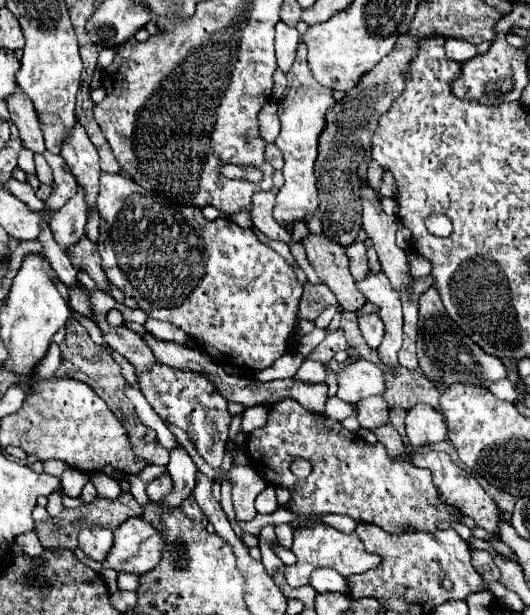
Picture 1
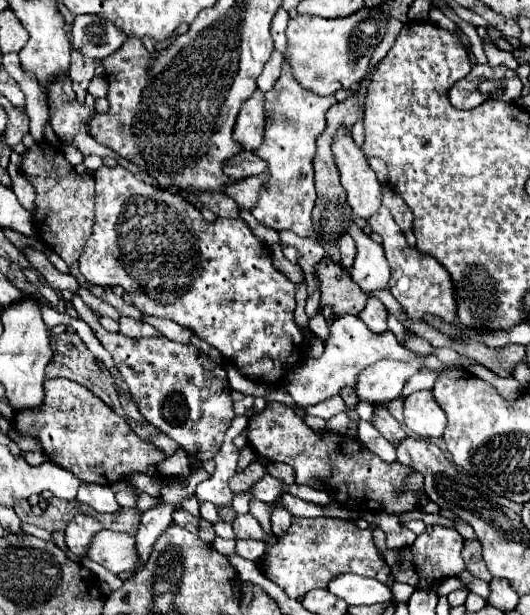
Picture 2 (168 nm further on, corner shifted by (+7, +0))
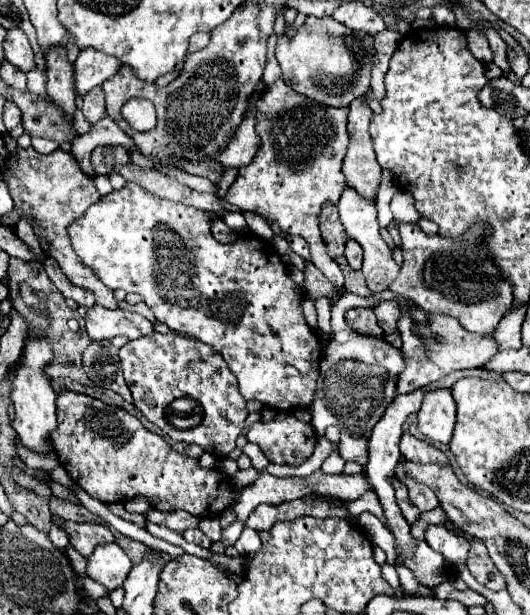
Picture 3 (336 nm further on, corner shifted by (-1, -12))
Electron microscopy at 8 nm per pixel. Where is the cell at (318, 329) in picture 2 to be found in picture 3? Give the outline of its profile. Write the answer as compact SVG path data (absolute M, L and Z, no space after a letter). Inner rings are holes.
M305 260L305 284L303 284L303 290L307 290L309 298L325 296L325 298L331 300L331 298L341 294L341 292L335 292L333 284L307 260Z

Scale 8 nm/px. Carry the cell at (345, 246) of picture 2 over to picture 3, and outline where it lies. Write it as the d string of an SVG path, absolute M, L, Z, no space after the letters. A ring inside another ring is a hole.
M347 240L347 244L345 244L345 258L347 258L351 268L359 270L361 268L361 260L363 260L363 248L355 240Z

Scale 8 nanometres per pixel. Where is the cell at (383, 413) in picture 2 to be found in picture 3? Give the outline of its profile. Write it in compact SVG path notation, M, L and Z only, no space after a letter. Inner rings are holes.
M407 432L401 438L401 454L403 454L403 458L407 458L411 462L439 464L439 466L449 464L447 456L439 448L435 448L433 444L419 440L419 438L415 438L413 434L407 434Z

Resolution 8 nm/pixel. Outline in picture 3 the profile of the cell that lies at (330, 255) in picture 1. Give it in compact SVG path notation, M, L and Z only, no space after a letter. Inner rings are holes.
M357 308L357 310L349 310L345 314L345 320L347 324L363 334L363 336L373 336L373 338L383 338L383 328L377 324L377 318L373 314L373 310L363 310L363 308Z

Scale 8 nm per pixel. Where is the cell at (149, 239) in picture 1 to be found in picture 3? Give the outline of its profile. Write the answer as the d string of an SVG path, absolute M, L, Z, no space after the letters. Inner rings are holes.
M127 184L123 190L115 190L107 196L101 196L85 214L81 214L79 218L75 218L69 226L69 238L71 238L71 246L77 252L77 256L97 272L97 276L101 278L103 284L107 284L111 290L123 288L125 292L135 292L143 298L143 302L155 312L155 318L159 322L165 322L173 332L185 334L189 338L197 338L205 344L213 344L217 348L217 352L221 352L225 356L225 362L229 364L231 372L237 376L239 380L239 392L245 396L245 400L259 400L263 406L275 408L275 410L297 410L297 408L309 408L313 404L315 398L315 390L317 390L317 378L319 378L319 358L321 358L321 350L323 344L319 340L319 336L307 326L305 316L303 316L303 308L301 308L301 300L303 300L303 290L291 280L291 276L287 274L287 268L281 260L281 256L277 254L277 248L267 242L261 240L257 236L249 236L249 238L241 238L235 244L221 244L213 238L211 234L211 222L217 220L219 216L215 212L207 212L207 210L199 210L193 206L185 206L185 204L177 204L159 196L153 196L151 192L145 192L145 188L137 186L137 184Z

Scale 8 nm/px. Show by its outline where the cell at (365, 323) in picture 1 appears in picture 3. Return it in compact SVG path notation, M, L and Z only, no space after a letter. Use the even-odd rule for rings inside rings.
M397 300L381 302L373 308L373 312L377 314L381 328L385 330L385 342L393 344L395 348L401 348L401 336L399 336L399 328L397 328L397 320L399 320L399 314L401 314L399 302Z

